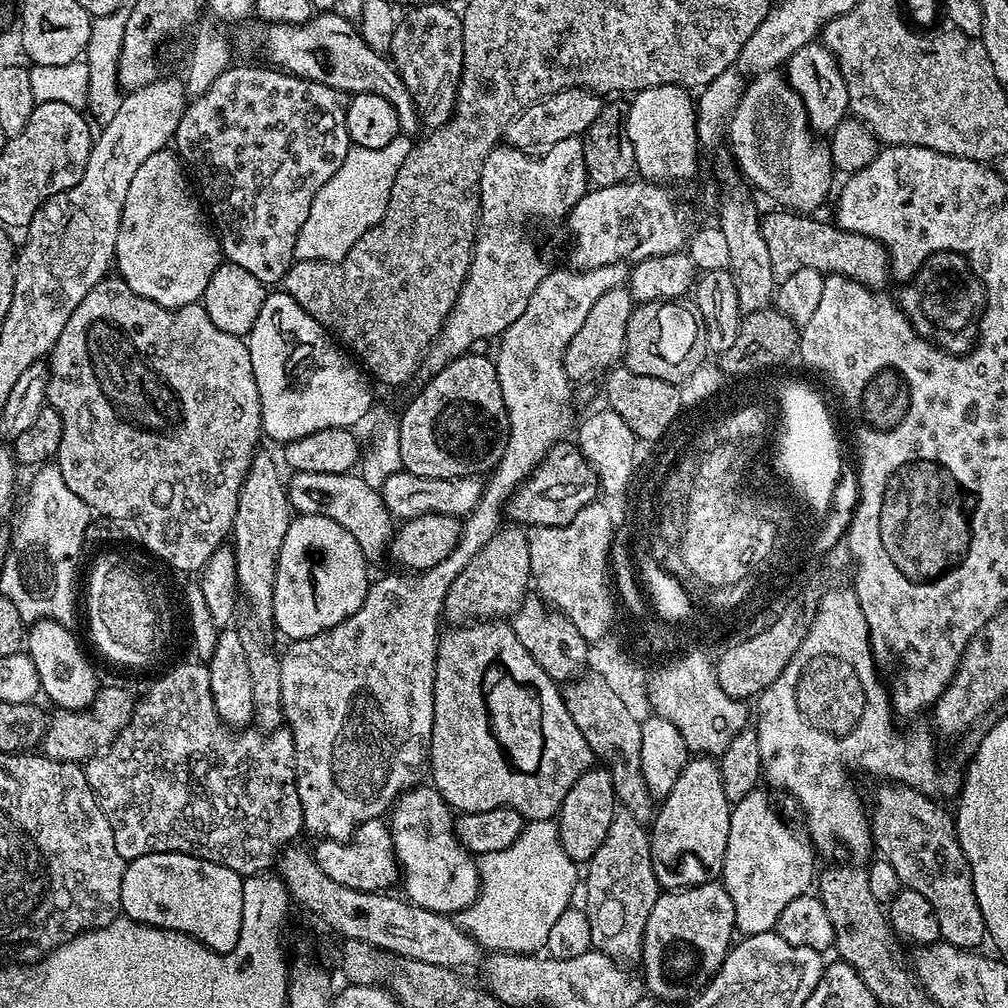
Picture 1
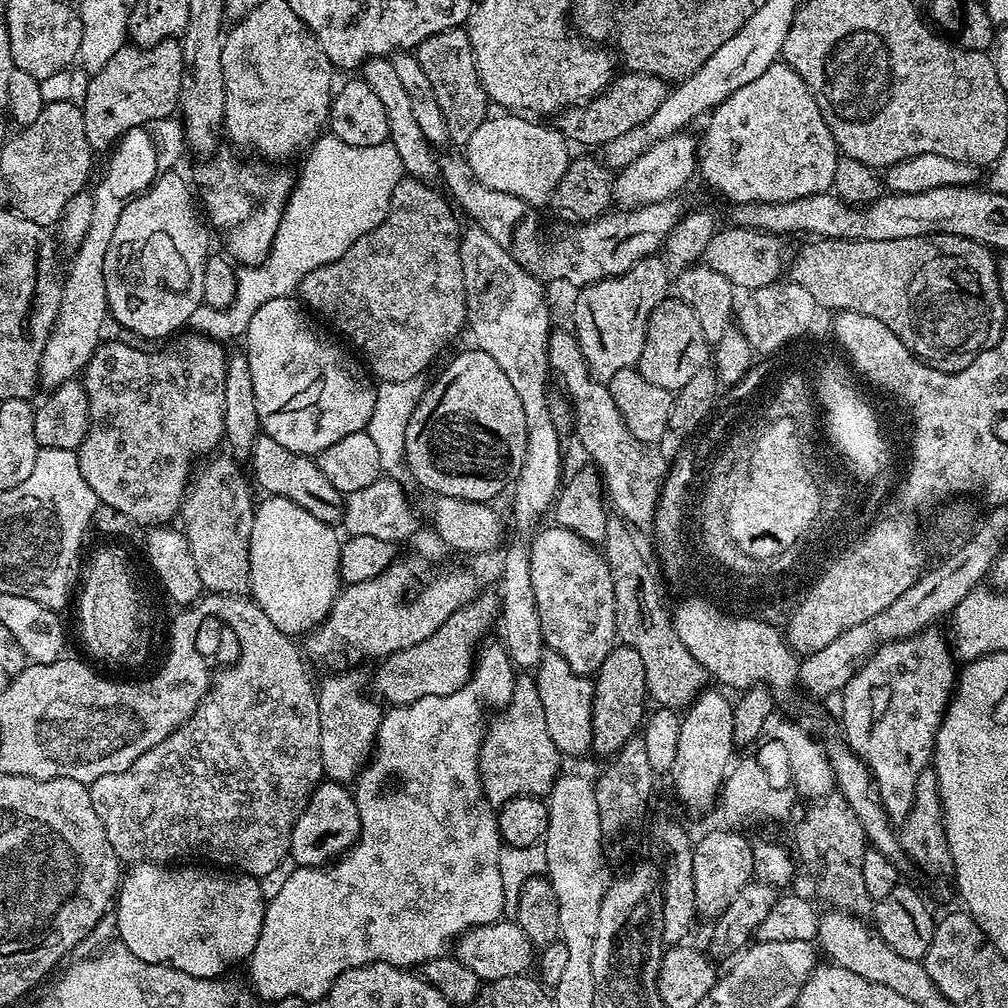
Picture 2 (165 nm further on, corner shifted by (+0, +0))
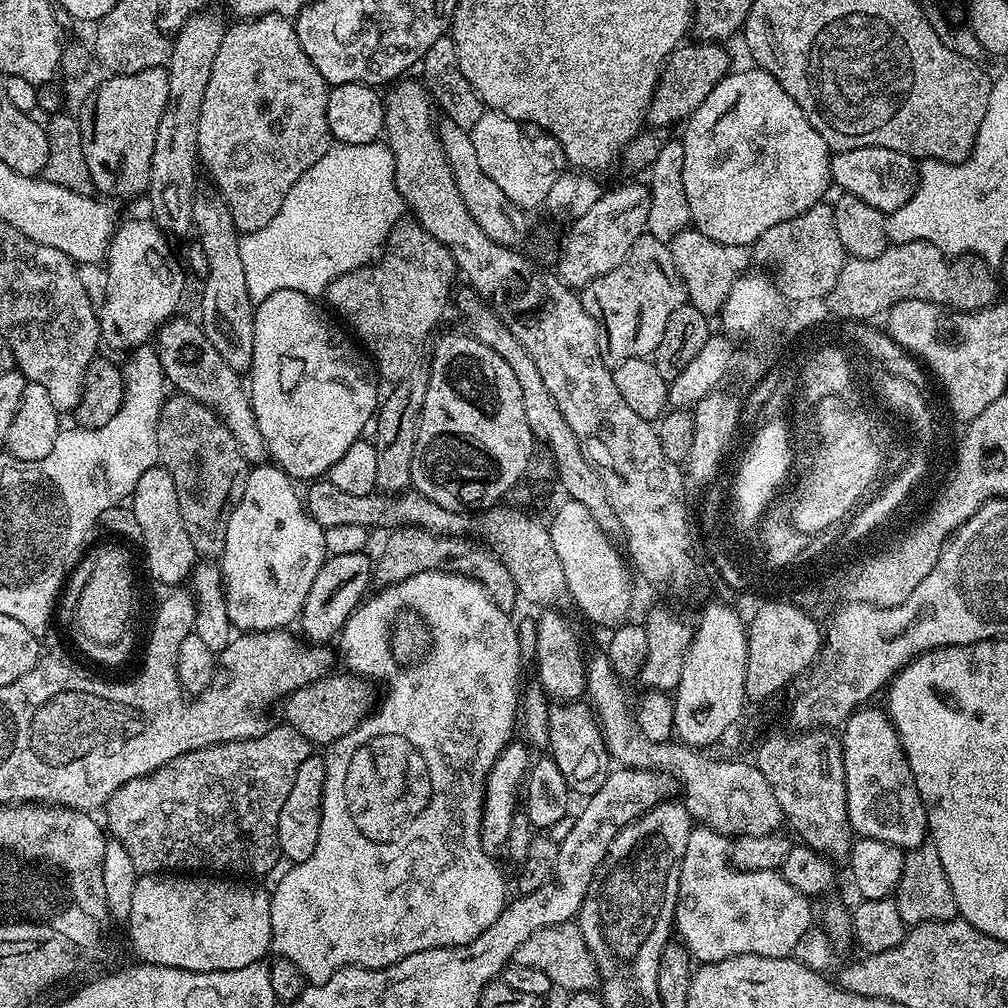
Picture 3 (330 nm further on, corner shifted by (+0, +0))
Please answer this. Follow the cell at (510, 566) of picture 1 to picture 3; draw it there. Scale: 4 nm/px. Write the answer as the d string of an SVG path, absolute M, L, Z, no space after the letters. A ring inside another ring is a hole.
M329 674L310 682L294 690L282 701L284 716L288 719L285 720L287 727L298 730L313 746L331 746L346 734L350 734L350 730L357 728L361 720L373 711L378 700L378 695L372 689L375 688L373 681L355 674L336 675Z

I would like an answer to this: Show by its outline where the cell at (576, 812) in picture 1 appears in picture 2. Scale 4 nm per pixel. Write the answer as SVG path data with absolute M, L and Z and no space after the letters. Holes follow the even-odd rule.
M617 643L606 654L606 662L594 674L594 706L592 707L592 752L611 758L631 736L641 731L646 720L644 700L649 699L646 686L646 670L642 670L642 658L630 646Z

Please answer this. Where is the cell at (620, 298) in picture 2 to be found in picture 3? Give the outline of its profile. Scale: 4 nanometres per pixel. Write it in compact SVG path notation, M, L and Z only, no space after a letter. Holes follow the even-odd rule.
M643 235L634 242L630 254L610 274L602 274L602 278L594 278L579 293L585 310L600 326L600 350L606 363L615 366L626 362L626 358L639 356L651 357L656 351L658 342L662 342L662 334L666 330L666 322L678 306L686 302L684 283L674 266L671 247L665 241L650 235Z

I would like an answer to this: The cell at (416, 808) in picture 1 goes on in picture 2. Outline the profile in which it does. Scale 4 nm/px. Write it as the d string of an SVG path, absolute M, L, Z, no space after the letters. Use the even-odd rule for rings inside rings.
M485 643L479 649L472 676L468 684L462 686L449 696L427 696L413 704L392 706L380 717L380 729L376 735L374 751L367 764L364 765L359 776L354 781L354 799L360 811L360 836L356 843L339 857L335 862L329 862L319 868L297 867L282 890L274 894L274 898L267 901L262 922L262 934L258 938L258 946L252 951L247 961L246 969L252 975L251 987L261 1001L275 1002L287 996L297 996L309 1002L322 998L330 986L346 970L354 970L358 966L367 964L394 964L398 968L411 969L413 966L423 966L427 960L433 960L445 955L450 945L464 932L478 926L493 924L505 915L504 891L502 890L502 870L500 869L500 827L496 821L497 813L494 805L484 796L480 781L480 743L484 740L486 731L486 716L484 708L499 710L505 708L512 697L512 690L516 685L518 675L508 651L503 643Z

